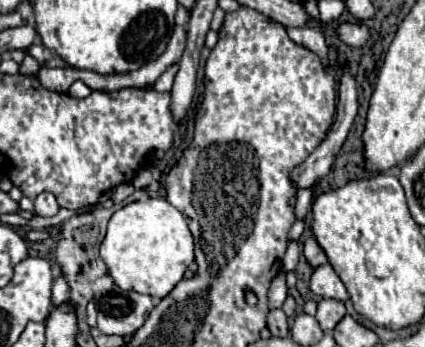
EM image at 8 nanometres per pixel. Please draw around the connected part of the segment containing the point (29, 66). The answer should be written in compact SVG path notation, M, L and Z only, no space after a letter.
M26 53L22 63L20 64L19 72L22 73L22 75L36 76L39 72L39 69L39 63L32 56Z

